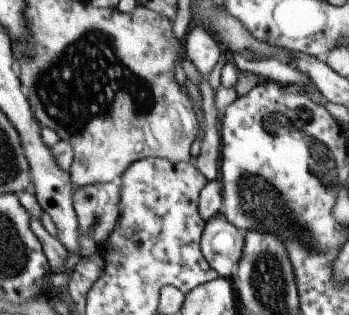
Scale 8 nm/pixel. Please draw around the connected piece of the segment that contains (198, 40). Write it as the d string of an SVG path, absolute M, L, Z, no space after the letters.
M196 24L187 29L183 44L184 56L194 65L196 71L199 71L201 76L208 75L221 54L212 35L204 31L200 24Z

